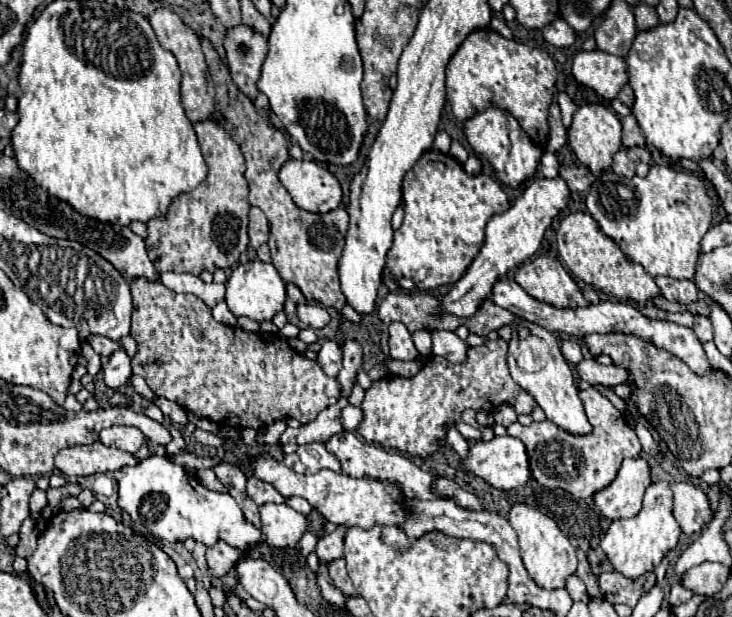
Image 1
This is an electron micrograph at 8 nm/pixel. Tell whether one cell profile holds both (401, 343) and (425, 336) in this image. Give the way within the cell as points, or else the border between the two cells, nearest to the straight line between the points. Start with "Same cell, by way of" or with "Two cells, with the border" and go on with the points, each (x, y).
Two cells, with the border (412, 334), (413, 343), (415, 344), (417, 351), (419, 352), (419, 359)

